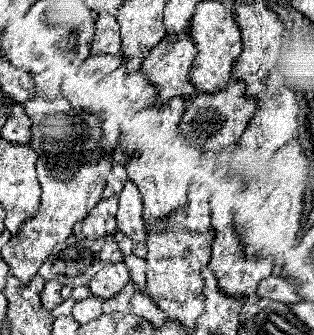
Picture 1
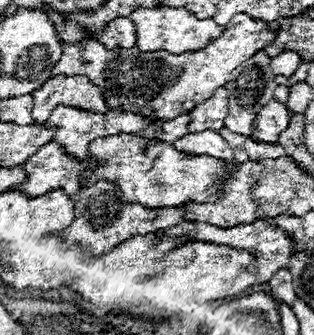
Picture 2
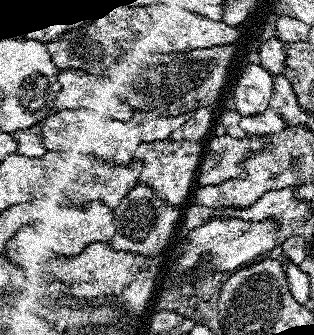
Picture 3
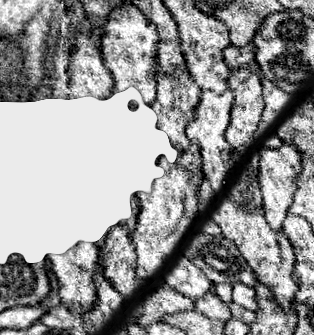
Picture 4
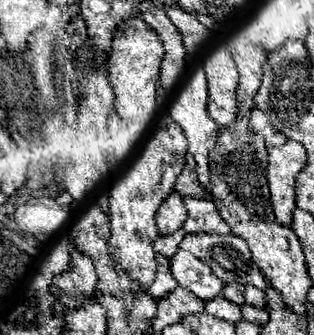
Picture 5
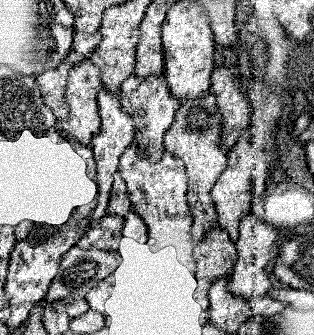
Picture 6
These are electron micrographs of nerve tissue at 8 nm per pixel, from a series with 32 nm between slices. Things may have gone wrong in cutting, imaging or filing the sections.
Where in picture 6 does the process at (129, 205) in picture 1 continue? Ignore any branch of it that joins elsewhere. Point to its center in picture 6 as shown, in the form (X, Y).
(133, 231)

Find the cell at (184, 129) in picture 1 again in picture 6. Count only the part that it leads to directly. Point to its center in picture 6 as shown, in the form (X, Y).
(196, 128)

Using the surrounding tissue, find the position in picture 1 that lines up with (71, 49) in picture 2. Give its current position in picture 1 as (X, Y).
(33, 83)

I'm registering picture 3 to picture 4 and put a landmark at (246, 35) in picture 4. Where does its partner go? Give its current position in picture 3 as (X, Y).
(7, 137)

